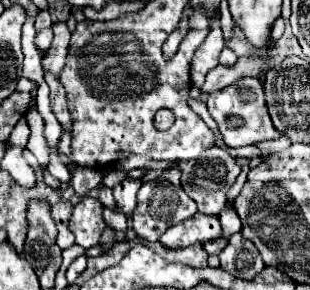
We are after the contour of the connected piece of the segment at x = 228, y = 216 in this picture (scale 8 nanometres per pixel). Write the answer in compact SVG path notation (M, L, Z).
M227 205L223 209L223 213L219 215L219 221L221 221L223 237L231 237L231 233L239 233L241 231L241 221L239 221L233 205Z

